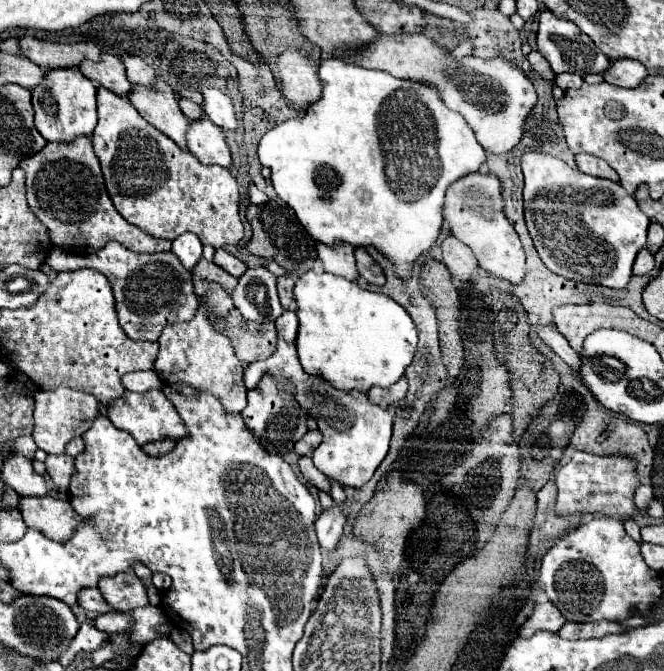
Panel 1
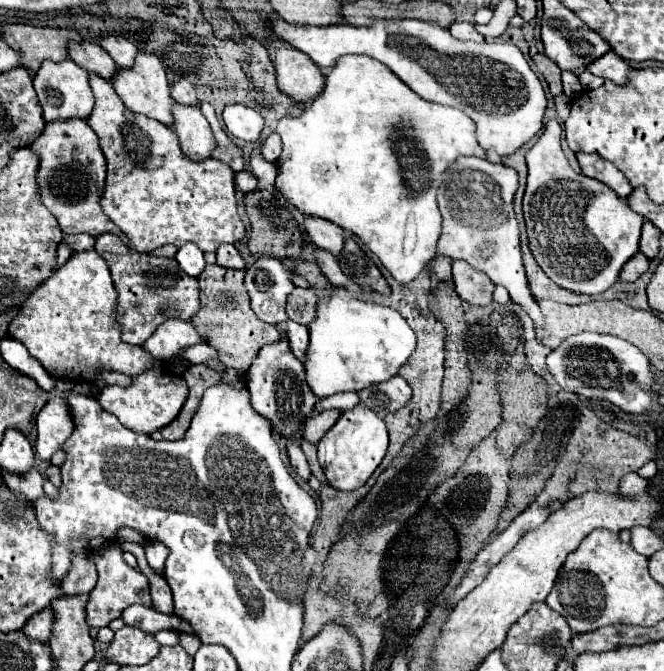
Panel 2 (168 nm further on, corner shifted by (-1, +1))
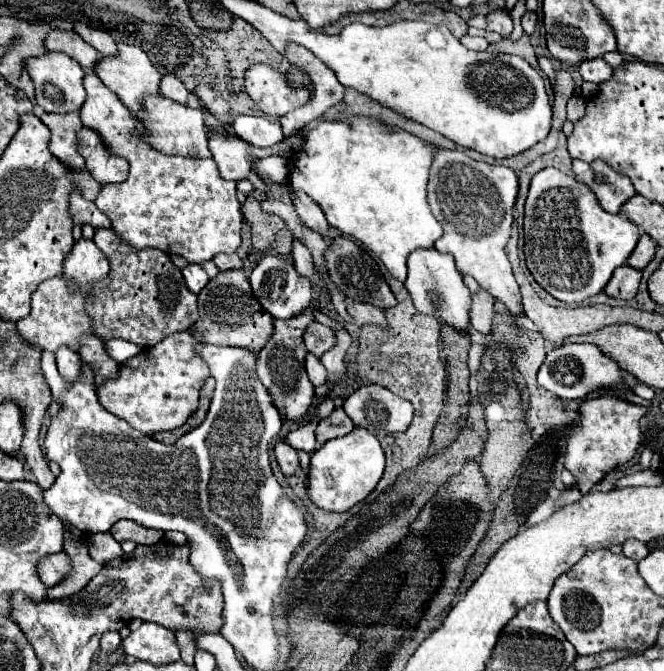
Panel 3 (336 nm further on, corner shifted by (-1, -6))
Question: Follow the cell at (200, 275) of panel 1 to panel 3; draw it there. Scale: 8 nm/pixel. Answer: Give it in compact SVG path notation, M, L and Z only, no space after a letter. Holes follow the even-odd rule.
M242 269L222 271L210 279L208 285L198 293L198 311L200 319L194 323L192 333L204 343L244 347L258 353L272 337L274 319L262 309L262 305L258 305Z

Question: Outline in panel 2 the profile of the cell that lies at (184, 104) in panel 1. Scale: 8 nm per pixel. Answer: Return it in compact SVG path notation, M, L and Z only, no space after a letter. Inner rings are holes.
M178 80L178 82L172 84L172 98L178 104L184 104L184 106L196 106L198 104L194 86L190 82L186 82L186 80Z

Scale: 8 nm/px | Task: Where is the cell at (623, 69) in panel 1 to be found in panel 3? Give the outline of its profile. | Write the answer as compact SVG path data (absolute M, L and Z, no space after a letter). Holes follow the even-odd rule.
M590 59L590 61L584 61L580 65L580 75L584 81L590 81L590 83L604 83L612 77L612 67L604 61L604 59Z

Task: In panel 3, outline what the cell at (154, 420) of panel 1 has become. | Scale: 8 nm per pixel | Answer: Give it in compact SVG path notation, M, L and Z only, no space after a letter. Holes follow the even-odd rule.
M188 331L172 333L158 345L140 351L136 357L118 365L118 375L98 387L98 399L110 413L126 419L144 435L170 431L186 423L198 407L198 393L210 377L206 361L196 353L200 341Z

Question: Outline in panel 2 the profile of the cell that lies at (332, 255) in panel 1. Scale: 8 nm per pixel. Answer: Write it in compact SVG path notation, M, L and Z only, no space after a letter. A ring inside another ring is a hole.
M312 216L306 218L304 226L306 226L306 232L308 232L310 240L318 248L330 252L332 256L340 256L340 252L344 248L344 242L346 242L346 238L344 238L346 234L340 226L336 226L332 222L326 222L322 218L312 218Z

